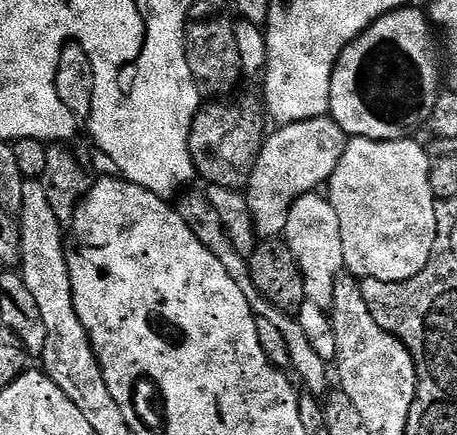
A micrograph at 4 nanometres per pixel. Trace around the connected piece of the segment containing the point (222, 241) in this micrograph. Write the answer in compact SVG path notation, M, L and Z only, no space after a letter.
M182 192L175 201L175 208L183 219L183 223L187 223L187 227L191 227L195 239L199 239L199 243L203 243L203 247L207 247L207 251L211 251L211 255L215 255L215 259L219 259L219 263L223 263L227 275L231 275L231 279L235 279L235 283L239 283L239 291L243 291L253 316L271 319L271 323L275 323L275 327L279 327L279 332L283 334L283 339L287 342L289 365L292 372L295 375L297 372L298 377L305 383L304 390L315 397L324 398L331 389L329 386L329 377L331 381L330 362L321 359L318 352L311 347L310 340L307 339L307 334L300 326L298 318L294 314L279 311L275 307L275 303L268 301L259 291L259 287L255 287L255 279L251 279L247 258L239 251L235 251L235 243L231 243L231 235L227 235L227 227L223 227L223 219L219 219L215 207L211 207L208 196L204 192L189 192Z

